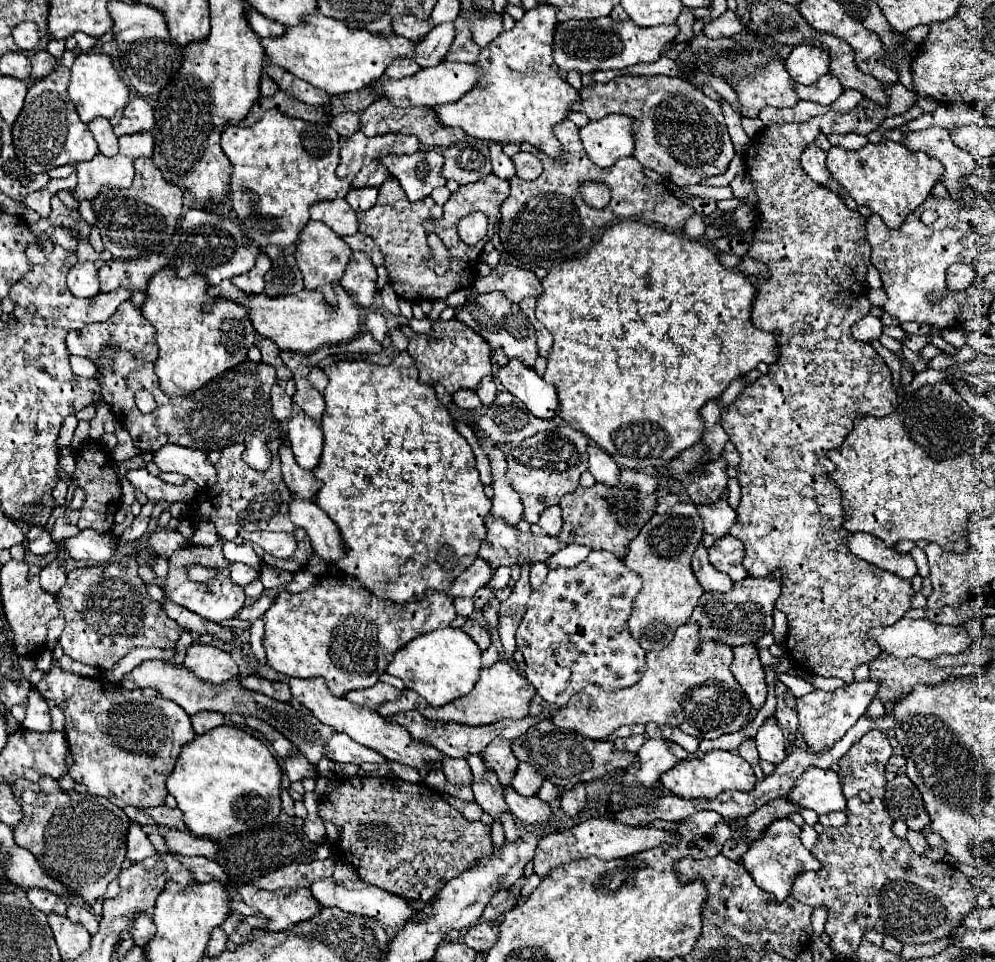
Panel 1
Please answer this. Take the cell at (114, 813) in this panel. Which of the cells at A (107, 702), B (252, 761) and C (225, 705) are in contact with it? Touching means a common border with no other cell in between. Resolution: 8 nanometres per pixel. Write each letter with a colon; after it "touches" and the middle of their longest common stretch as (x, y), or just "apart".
A: touches (107, 799)
B: apart
C: apart

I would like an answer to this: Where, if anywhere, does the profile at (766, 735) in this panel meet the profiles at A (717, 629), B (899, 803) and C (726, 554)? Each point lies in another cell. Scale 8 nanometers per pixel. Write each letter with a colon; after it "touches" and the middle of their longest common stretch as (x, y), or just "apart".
A: apart
B: apart
C: apart

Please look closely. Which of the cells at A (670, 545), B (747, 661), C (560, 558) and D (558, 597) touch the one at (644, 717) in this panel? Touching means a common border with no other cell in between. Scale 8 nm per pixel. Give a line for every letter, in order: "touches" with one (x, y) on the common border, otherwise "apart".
A: touches (669, 642)
B: touches (738, 683)
C: apart
D: touches (610, 689)

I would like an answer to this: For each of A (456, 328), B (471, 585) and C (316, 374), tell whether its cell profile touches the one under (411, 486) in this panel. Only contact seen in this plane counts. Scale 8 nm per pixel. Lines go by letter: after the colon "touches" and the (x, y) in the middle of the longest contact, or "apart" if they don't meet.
A: touches (417, 370)
B: touches (459, 574)
C: touches (326, 379)

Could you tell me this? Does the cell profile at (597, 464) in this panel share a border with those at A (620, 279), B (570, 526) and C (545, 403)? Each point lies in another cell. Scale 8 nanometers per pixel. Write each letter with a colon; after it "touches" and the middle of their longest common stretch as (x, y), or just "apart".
A: touches (607, 453)
B: touches (610, 484)
C: apart

